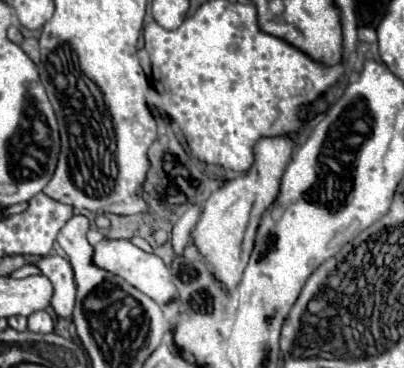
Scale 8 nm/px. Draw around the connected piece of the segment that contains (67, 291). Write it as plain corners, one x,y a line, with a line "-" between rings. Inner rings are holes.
45,256
37,262
37,266
53,284
51,306
55,308
57,316
71,318
75,306
75,282
71,264
61,256

